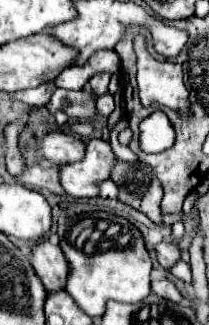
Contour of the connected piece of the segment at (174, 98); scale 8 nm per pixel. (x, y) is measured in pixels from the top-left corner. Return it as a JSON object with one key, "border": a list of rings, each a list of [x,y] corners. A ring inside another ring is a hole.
{"border":[[[140,34],[135,36],[133,43],[136,43],[138,55],[136,79],[142,105],[150,107],[158,103],[172,111],[186,113],[190,109],[190,93],[184,85],[182,67],[170,61],[156,61],[148,55],[145,38]]]}

